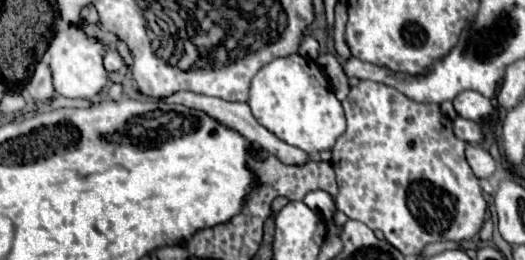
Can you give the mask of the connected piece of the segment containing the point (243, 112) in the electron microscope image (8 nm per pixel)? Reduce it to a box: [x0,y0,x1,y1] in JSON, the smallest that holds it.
[166,92,310,166]

